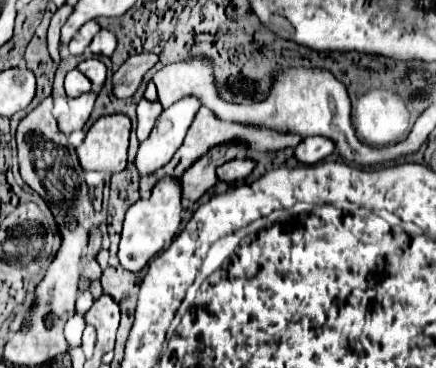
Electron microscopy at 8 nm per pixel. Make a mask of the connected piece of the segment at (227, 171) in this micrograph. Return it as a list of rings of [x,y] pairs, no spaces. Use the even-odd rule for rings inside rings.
[[[233,159],[233,161],[217,167],[217,179],[227,181],[227,183],[245,179],[253,171],[253,167],[255,167],[255,163],[251,159]]]

